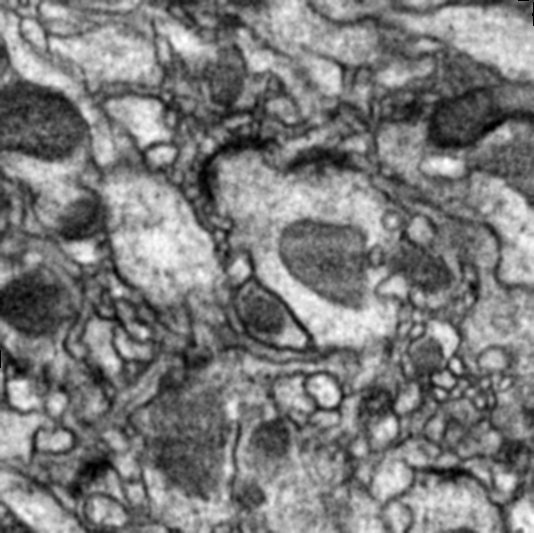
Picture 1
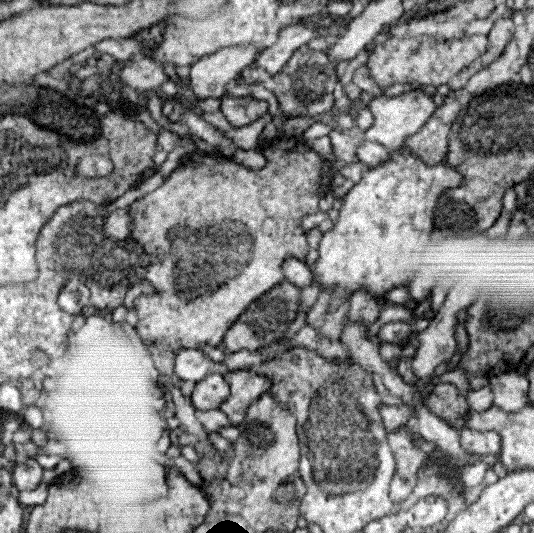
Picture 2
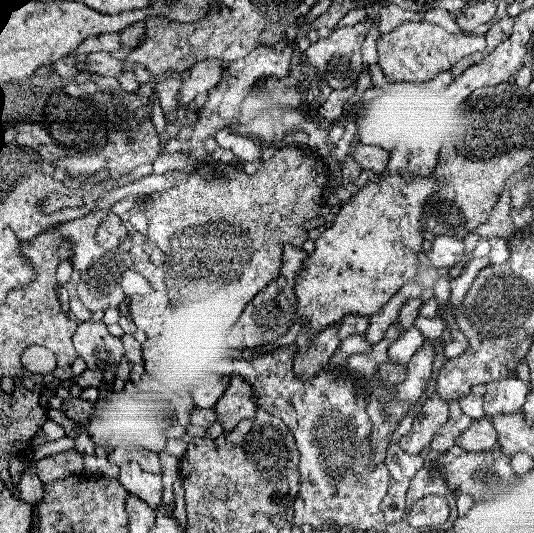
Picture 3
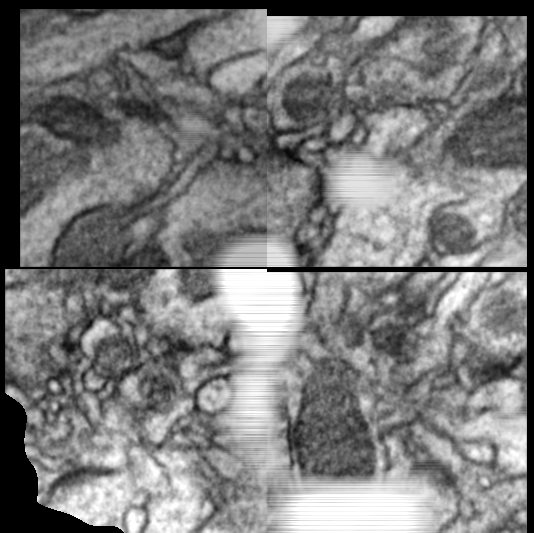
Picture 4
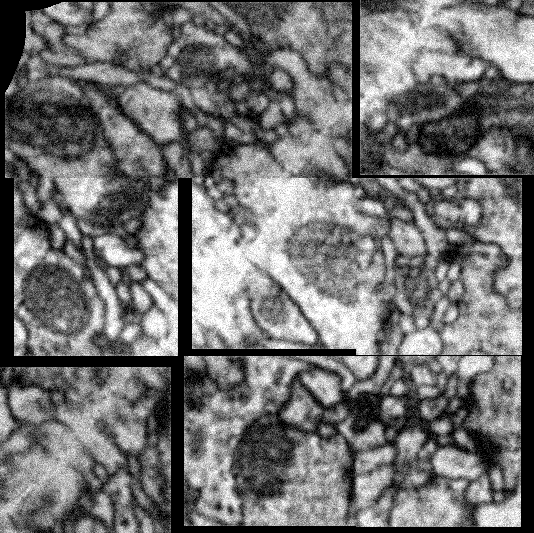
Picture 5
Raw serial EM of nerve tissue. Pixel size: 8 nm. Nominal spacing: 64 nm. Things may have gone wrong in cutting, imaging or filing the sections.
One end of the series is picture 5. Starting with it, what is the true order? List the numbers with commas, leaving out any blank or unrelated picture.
5, 3, 1, 2, 4

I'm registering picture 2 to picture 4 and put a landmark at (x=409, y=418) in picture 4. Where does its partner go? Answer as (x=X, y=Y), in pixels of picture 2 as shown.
(x=417, y=413)

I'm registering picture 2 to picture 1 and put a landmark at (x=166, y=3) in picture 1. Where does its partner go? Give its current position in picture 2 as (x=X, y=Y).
(x=367, y=3)

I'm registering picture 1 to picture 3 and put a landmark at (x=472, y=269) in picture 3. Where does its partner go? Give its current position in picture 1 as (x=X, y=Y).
(x=61, y=269)

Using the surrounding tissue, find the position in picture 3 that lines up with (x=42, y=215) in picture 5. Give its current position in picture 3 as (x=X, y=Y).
(x=511, y=222)

